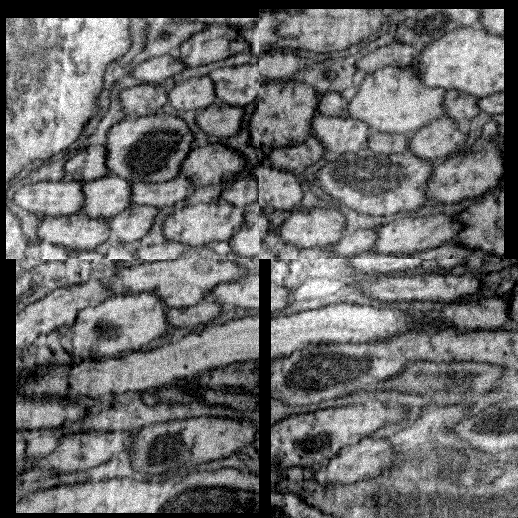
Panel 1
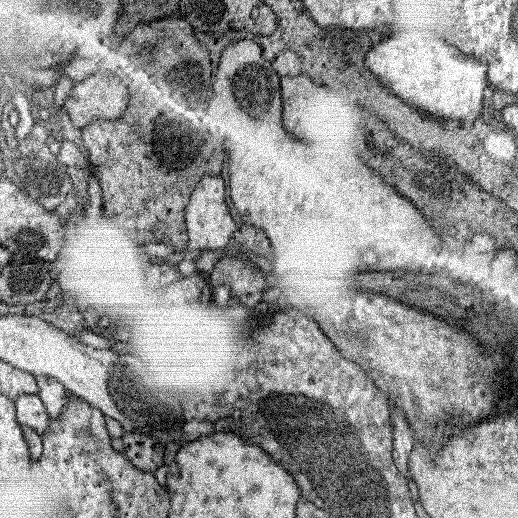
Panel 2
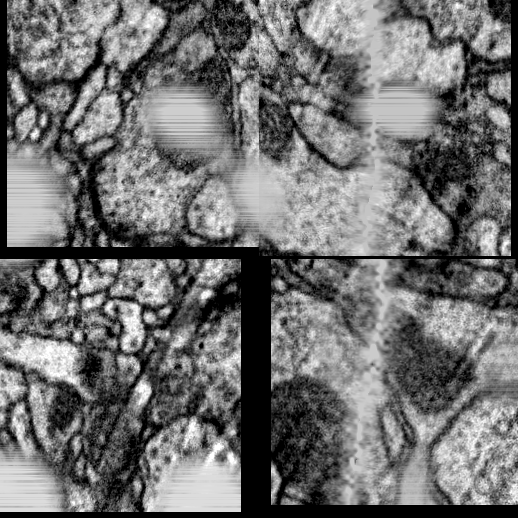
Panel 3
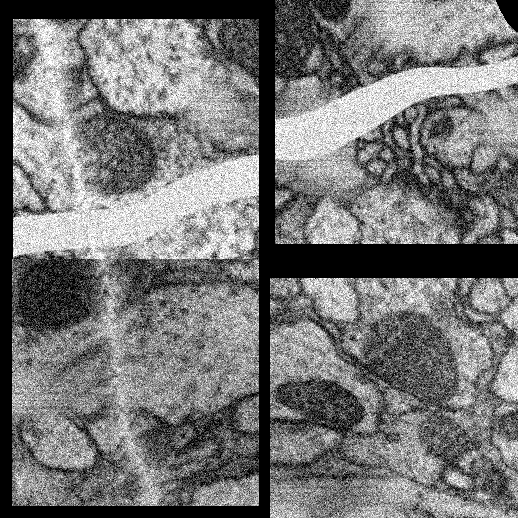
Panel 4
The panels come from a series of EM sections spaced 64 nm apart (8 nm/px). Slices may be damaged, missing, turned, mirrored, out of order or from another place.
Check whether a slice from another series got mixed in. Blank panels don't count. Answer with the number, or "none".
1

